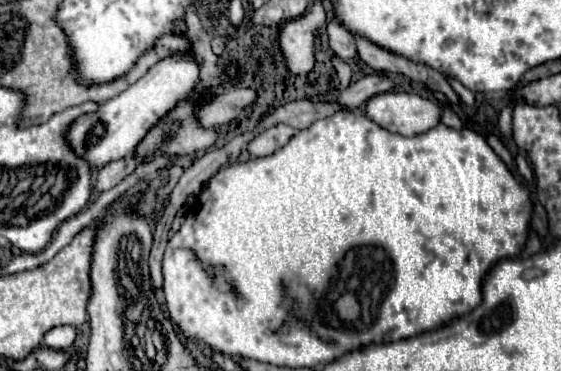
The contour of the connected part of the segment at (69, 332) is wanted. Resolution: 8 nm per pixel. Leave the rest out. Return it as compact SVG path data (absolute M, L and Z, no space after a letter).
M71 325L53 327L53 329L49 329L49 331L45 333L45 337L43 337L45 345L51 347L51 349L67 349L67 347L71 347L73 339L75 339L75 329L73 329Z

